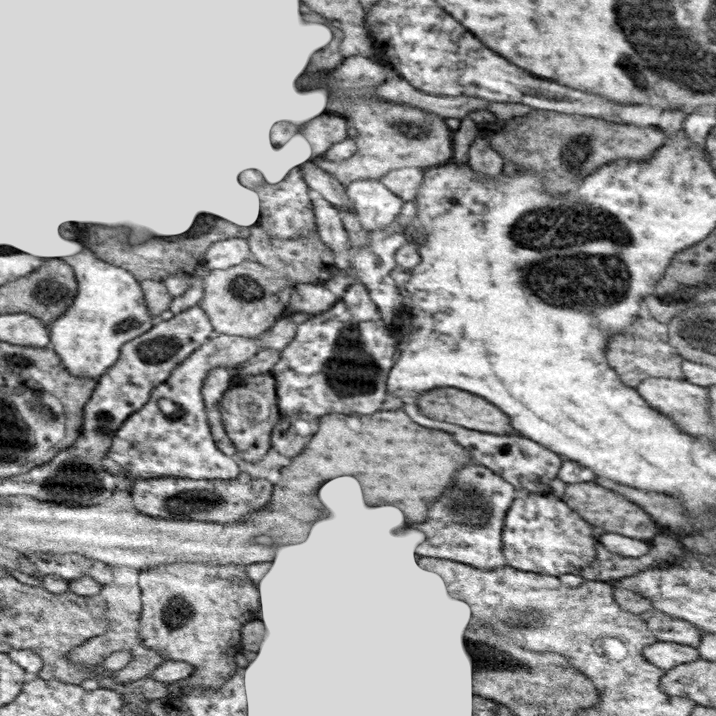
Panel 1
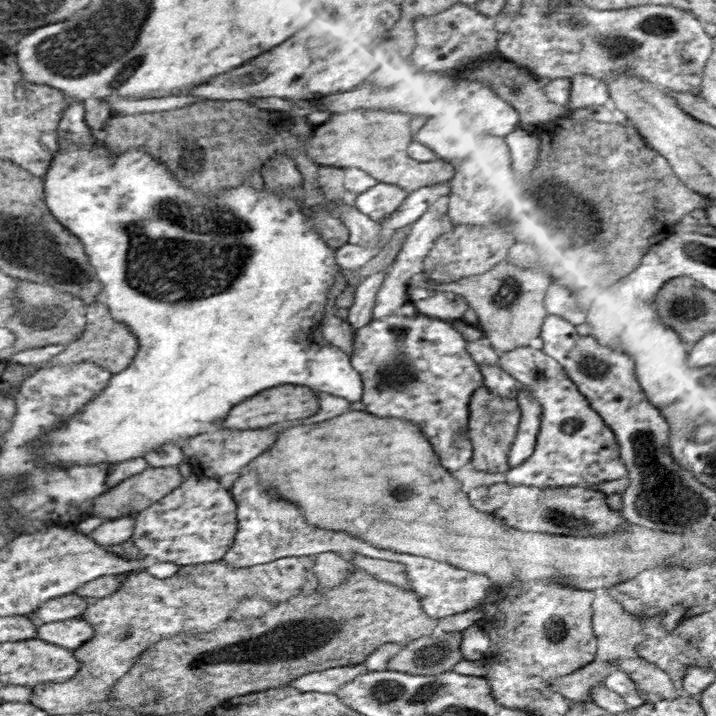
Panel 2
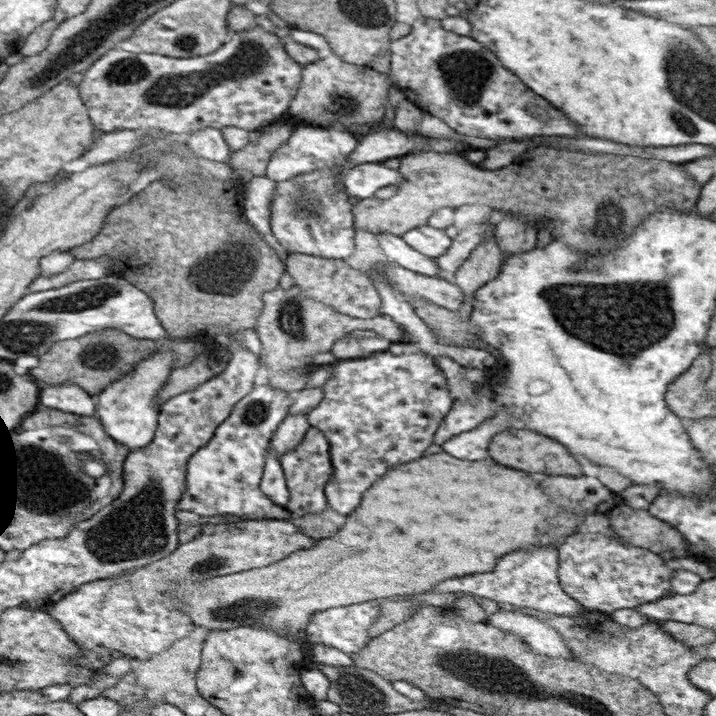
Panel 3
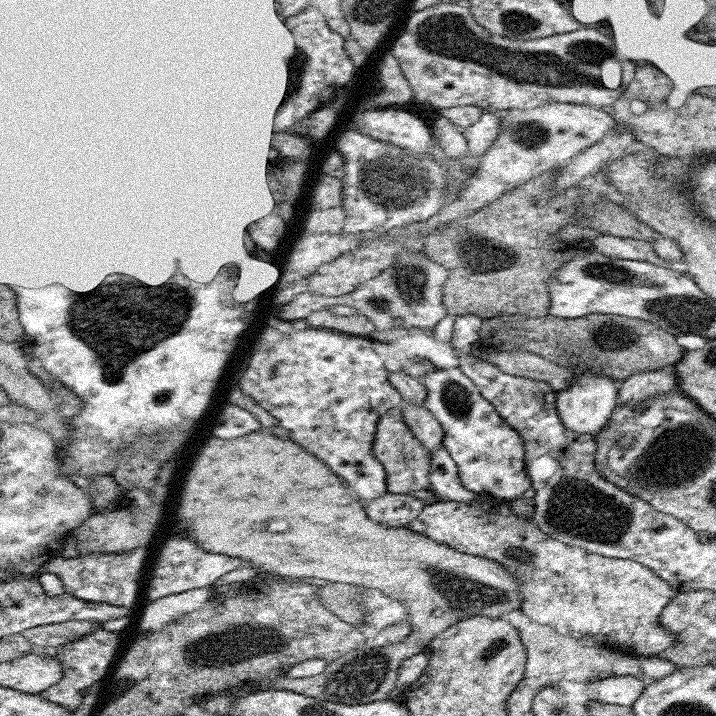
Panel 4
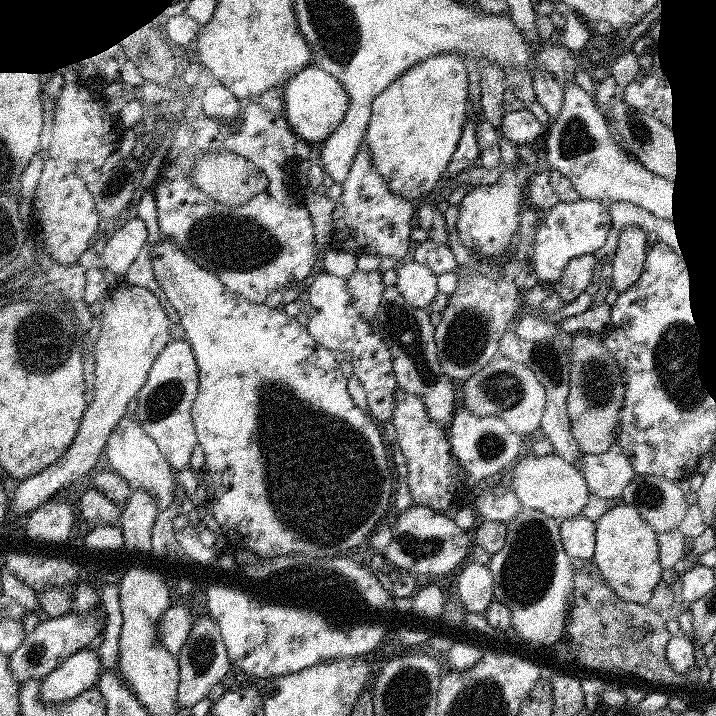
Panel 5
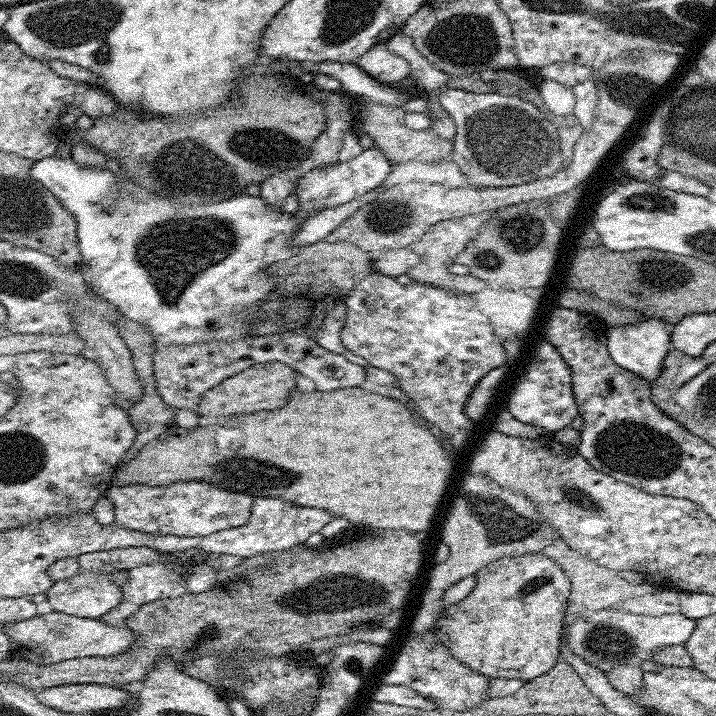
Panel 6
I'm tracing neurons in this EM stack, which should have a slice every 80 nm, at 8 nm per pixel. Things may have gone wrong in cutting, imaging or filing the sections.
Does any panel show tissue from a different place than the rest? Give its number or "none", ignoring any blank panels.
5

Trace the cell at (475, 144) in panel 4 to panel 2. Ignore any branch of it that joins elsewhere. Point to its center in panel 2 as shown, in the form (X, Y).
(586, 92)

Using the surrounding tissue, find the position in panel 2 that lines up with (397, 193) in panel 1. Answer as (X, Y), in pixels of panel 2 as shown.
(365, 193)

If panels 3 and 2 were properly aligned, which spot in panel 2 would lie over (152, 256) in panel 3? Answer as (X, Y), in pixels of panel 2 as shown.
(634, 210)

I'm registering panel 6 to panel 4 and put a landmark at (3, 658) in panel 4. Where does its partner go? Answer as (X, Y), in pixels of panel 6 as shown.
(57, 583)

